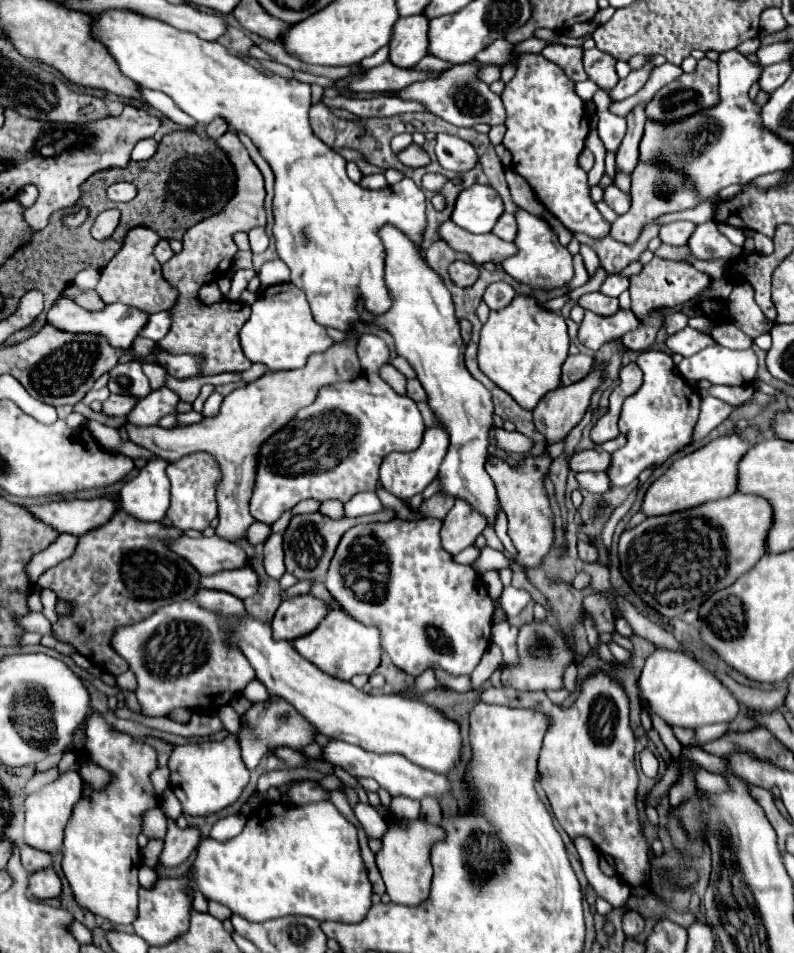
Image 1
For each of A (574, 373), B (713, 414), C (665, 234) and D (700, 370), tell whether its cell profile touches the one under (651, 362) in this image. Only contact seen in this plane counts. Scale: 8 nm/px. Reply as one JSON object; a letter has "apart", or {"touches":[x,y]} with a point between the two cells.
{"A":"apart","B":{"touches":[698,418]},"C":"apart","D":{"touches":[683,376]}}

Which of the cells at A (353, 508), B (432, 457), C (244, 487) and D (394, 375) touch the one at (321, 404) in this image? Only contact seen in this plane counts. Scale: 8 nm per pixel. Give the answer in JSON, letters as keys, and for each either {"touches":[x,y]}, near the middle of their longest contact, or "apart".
{"A":{"touches":[358,493]},"B":{"touches":[400,452]},"C":{"touches":[292,419]},"D":{"touches":[388,383]}}

